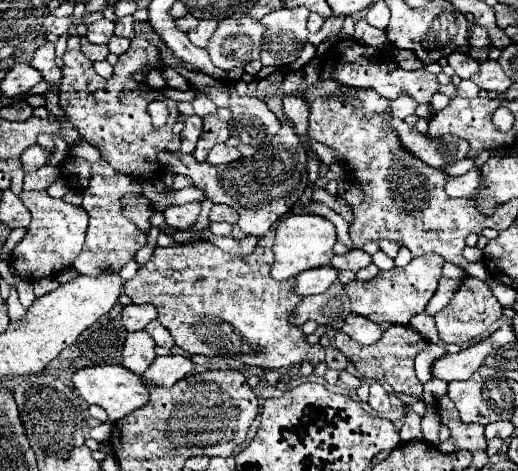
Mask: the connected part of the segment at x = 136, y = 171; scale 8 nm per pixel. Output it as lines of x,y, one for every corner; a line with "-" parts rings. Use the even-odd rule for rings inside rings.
78,35
68,37
68,49
62,59
64,69
60,83
60,107
66,109
68,117
74,121
76,129
80,131
80,137
98,147
102,151
102,157
120,173
138,179
156,179
156,173
158,175
162,173
162,167
156,161
156,153
160,149
166,151
180,149
180,137
172,135
176,115
170,115
164,129
156,131
146,111
146,107
152,101
160,101
160,93
152,91
146,85
146,73
150,69
162,69
162,63
158,61
158,49
150,45
146,39
134,37
130,49
124,55
120,55
110,79
100,77
92,69
92,61
86,59
86,55
80,51
-
126,157
146,161
126,161

